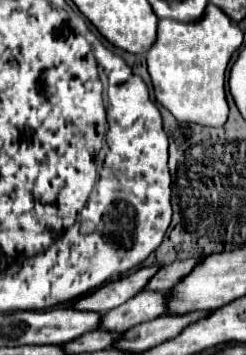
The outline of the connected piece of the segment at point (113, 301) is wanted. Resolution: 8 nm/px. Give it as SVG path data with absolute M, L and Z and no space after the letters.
M159 265L153 267L141 267L131 275L125 275L117 281L107 281L105 285L101 285L95 293L89 293L87 297L79 299L73 307L75 309L95 309L101 313L107 313L119 305L123 305L125 301L129 301L131 297L135 297L137 293L141 293L145 289L145 285L149 283L149 279L159 271Z

